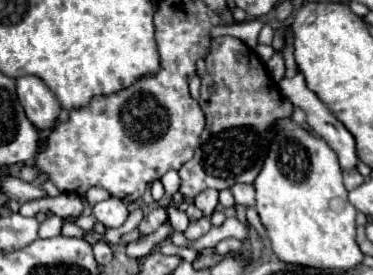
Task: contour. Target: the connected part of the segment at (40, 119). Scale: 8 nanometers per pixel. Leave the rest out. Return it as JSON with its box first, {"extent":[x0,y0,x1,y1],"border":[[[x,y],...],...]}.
{"extent":[16,76,60,130],"border":[[[22,76],[16,80],[18,100],[28,116],[28,120],[38,130],[50,130],[60,114],[60,104],[56,96],[46,88],[38,76]]]}

